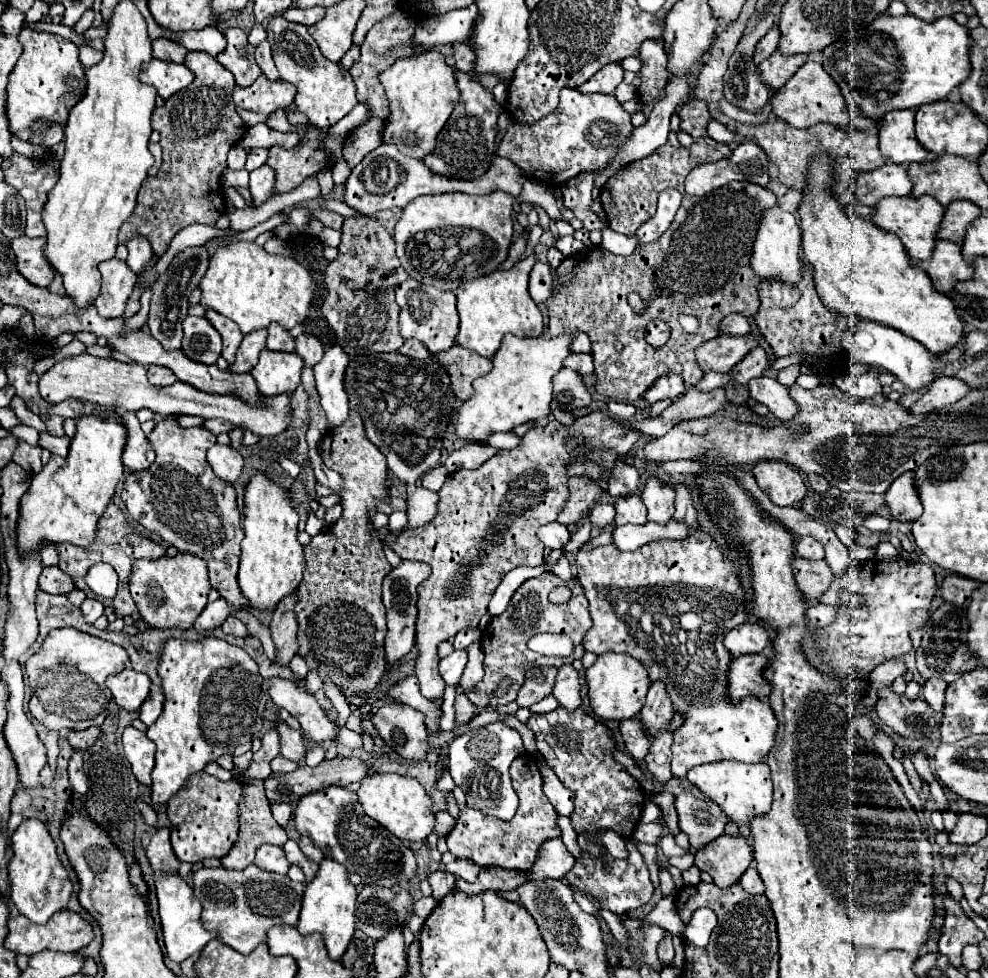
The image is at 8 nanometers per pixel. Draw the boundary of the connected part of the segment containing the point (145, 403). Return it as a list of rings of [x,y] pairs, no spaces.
[[[82,353],[78,357],[68,357],[62,361],[56,361],[42,377],[40,377],[40,395],[48,403],[60,403],[64,399],[80,399],[88,401],[100,407],[114,407],[120,413],[126,411],[138,411],[142,407],[162,415],[172,417],[176,415],[200,415],[206,419],[218,417],[224,421],[230,421],[236,427],[250,429],[256,435],[278,435],[282,433],[290,423],[290,397],[288,395],[276,395],[276,397],[264,397],[264,407],[252,407],[244,405],[238,397],[232,395],[210,395],[204,391],[194,389],[192,385],[184,385],[182,381],[176,381],[168,389],[156,389],[146,379],[146,367],[130,361],[120,363],[112,357],[92,357],[88,353]]]

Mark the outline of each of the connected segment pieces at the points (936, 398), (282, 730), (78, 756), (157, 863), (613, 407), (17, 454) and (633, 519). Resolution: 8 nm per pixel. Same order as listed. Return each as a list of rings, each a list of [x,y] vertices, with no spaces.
[[[938,377],[930,389],[910,407],[910,415],[930,413],[938,407],[948,407],[968,393],[968,385],[956,377]]]
[[[282,719],[274,721],[274,729],[280,735],[280,755],[292,761],[300,761],[306,755],[306,745],[304,745],[304,735],[302,731],[290,729]]]
[[[76,751],[70,759],[70,765],[68,765],[68,777],[70,777],[70,785],[76,793],[84,795],[88,791],[88,779],[84,775],[84,769],[82,769],[82,751]]]
[[[160,827],[152,835],[150,843],[146,845],[146,857],[154,871],[160,873],[178,873],[180,861],[176,859],[172,847],[170,847],[170,829]]]
[[[608,401],[608,411],[614,415],[614,417],[622,417],[622,419],[632,419],[636,409],[632,405],[626,405],[626,403],[616,403],[616,401]]]
[[[18,441],[18,447],[12,455],[12,461],[16,461],[26,473],[34,475],[42,469],[42,463],[40,463],[40,447],[32,447],[28,445],[26,441]]]
[[[636,493],[620,497],[614,503],[614,509],[616,509],[616,517],[614,517],[616,525],[626,525],[626,523],[644,525],[646,523],[646,507]]]

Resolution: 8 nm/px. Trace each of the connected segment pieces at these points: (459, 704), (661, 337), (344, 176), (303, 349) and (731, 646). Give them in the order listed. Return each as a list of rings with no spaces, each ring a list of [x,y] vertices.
[[[456,695],[454,707],[456,707],[456,725],[464,725],[464,723],[468,723],[474,717],[476,707],[468,701],[466,695]]]
[[[650,321],[646,325],[646,343],[660,347],[668,341],[668,337],[670,337],[670,329],[664,321]]]
[[[341,159],[332,167],[332,178],[336,185],[344,184],[350,176],[350,173],[351,169],[344,159]]]
[[[304,333],[304,335],[296,337],[296,353],[304,359],[306,367],[314,367],[322,359],[324,349],[322,349],[322,343],[316,337]]]
[[[742,623],[740,627],[734,627],[724,637],[724,647],[732,655],[744,655],[744,653],[762,653],[770,645],[768,631],[758,623]]]

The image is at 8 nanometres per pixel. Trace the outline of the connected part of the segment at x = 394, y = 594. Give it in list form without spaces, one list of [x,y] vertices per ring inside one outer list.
[[[402,561],[398,567],[392,567],[392,571],[384,577],[382,583],[382,603],[386,607],[386,619],[388,619],[388,633],[384,639],[386,649],[386,661],[396,663],[400,657],[404,657],[414,647],[414,633],[416,633],[416,587],[430,575],[428,565],[418,561]]]

